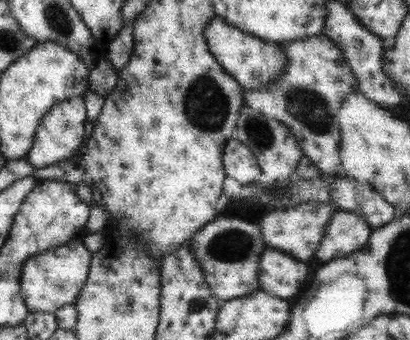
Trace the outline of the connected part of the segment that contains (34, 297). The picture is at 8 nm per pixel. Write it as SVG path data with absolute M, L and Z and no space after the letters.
M80 237L28 258L24 262L22 276L20 276L23 302L27 310L54 314L63 306L74 305L87 280L91 257L92 252L84 245Z

